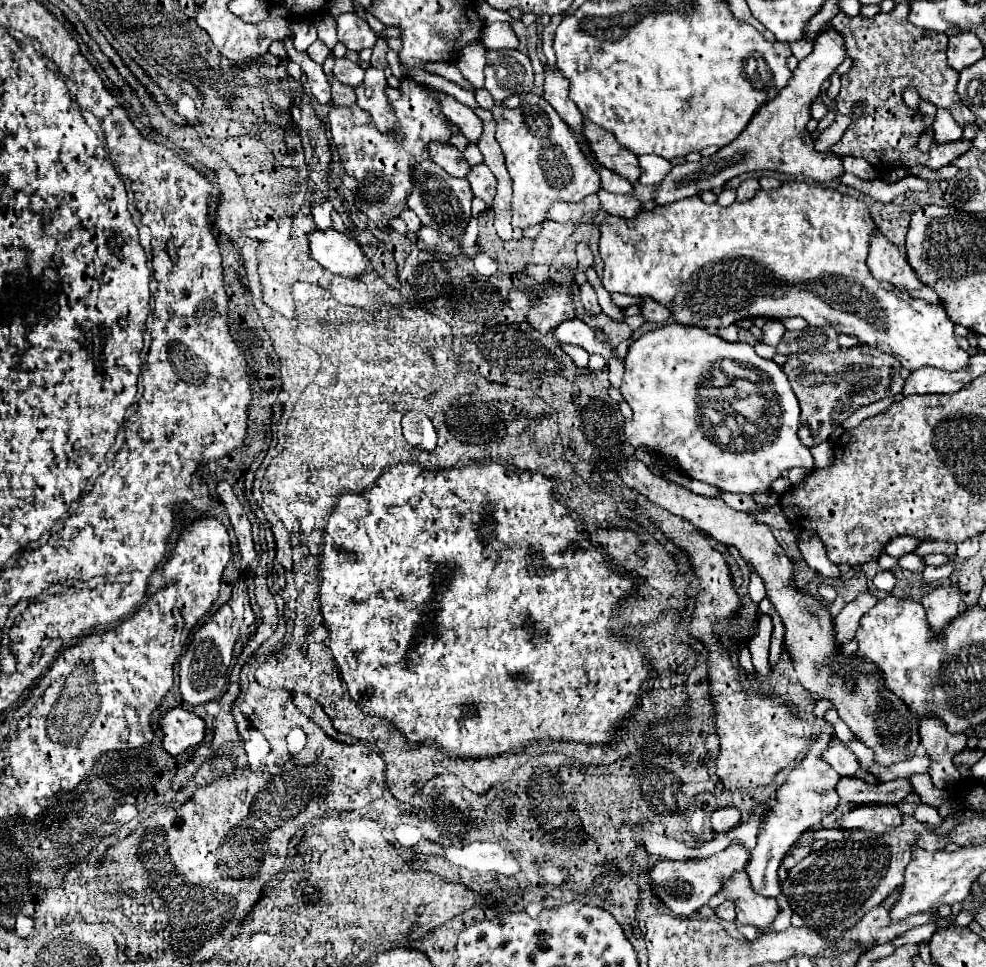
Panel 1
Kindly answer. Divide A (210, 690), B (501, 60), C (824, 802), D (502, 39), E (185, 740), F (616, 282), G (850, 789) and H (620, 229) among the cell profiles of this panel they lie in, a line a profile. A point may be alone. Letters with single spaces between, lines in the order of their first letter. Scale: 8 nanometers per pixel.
A
B
C
D
E
F H
G

